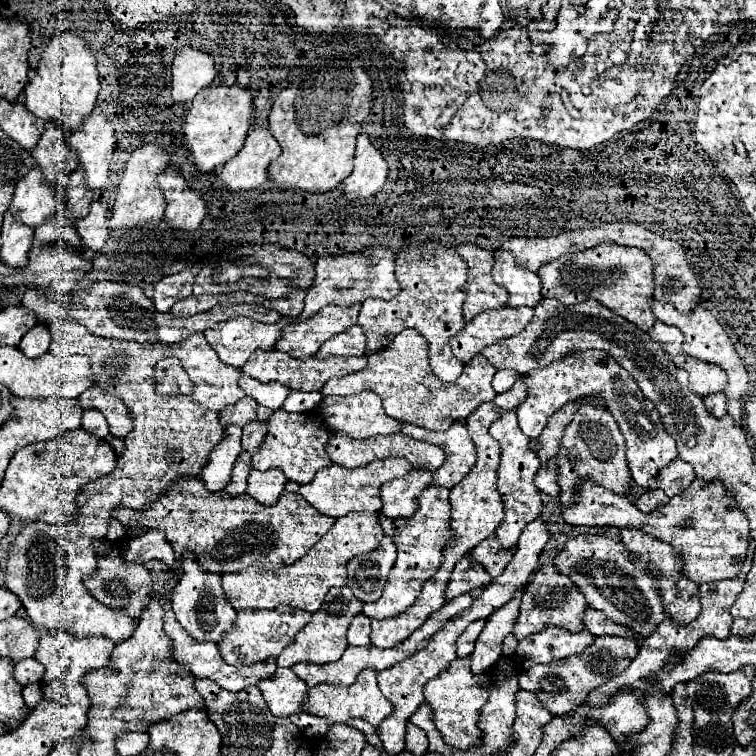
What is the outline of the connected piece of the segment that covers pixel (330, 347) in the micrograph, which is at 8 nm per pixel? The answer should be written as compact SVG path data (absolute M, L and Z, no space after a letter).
M354 324L346 328L344 332L332 336L326 340L320 350L316 352L316 358L328 358L328 356L364 356L366 350L366 334L364 330Z

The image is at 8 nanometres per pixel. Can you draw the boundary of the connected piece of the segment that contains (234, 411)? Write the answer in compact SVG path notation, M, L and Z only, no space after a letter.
M244 396L238 404L232 404L220 410L222 428L228 428L230 424L246 426L250 422L256 422L256 400L252 400L250 396Z

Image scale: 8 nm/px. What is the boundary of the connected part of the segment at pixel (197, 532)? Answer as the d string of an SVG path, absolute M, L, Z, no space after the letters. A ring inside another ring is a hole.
M180 476L174 486L162 492L162 496L144 510L132 510L118 506L112 516L126 528L160 528L176 552L178 570L168 570L166 578L176 584L182 576L180 558L182 552L192 550L198 562L216 574L236 572L248 566L276 570L280 566L294 564L302 558L332 526L334 518L320 514L300 494L282 492L278 504L262 506L252 496L230 496L226 492L208 492L200 478ZM302 516L302 522L296 518Z

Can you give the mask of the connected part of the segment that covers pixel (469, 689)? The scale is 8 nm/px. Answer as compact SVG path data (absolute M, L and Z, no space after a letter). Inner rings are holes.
M456 658L446 670L440 672L440 676L426 682L426 702L430 702L434 710L434 724L442 732L446 744L454 748L470 748L480 742L478 718L480 708L488 700L488 684L484 680L488 680L486 674L474 674L470 670L470 658Z

